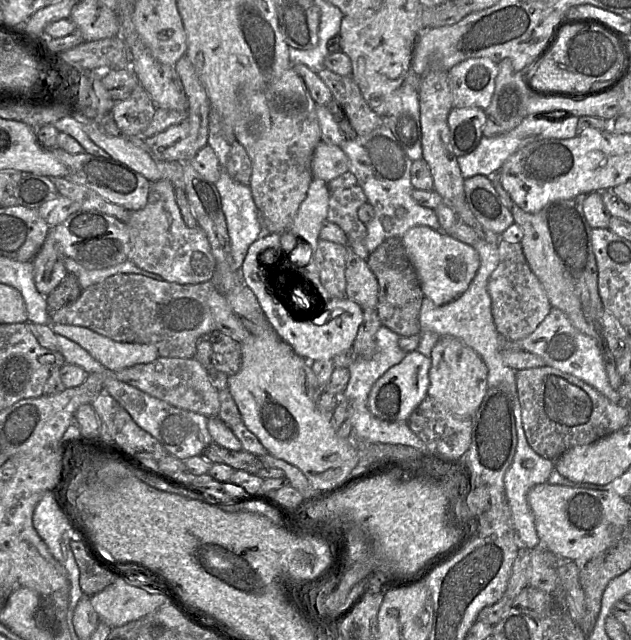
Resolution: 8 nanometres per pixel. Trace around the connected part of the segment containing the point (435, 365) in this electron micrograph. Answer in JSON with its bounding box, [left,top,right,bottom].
[428,336,488,418]

